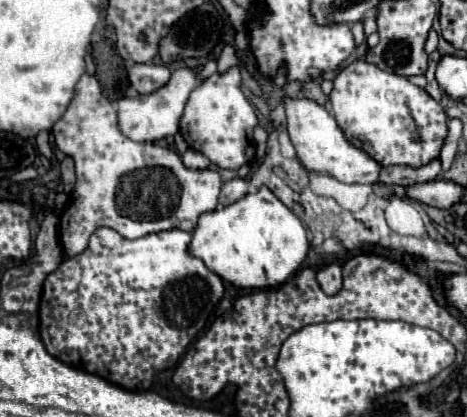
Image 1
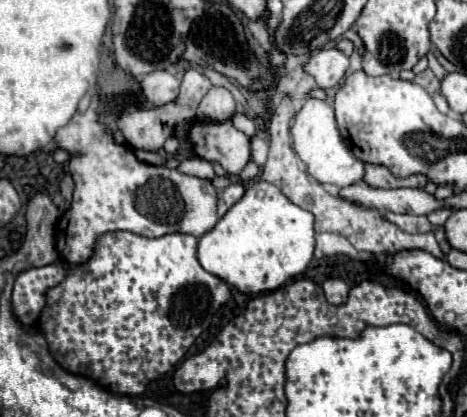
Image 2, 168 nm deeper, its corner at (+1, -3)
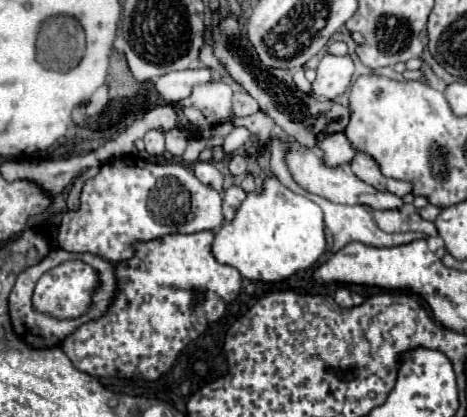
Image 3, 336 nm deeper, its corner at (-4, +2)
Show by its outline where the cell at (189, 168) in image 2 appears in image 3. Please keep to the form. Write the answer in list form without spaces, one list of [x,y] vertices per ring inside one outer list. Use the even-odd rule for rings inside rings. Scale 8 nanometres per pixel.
[[[197,161],[197,163],[195,163],[195,177],[197,177],[201,183],[213,187],[213,189],[219,191],[219,193],[223,191],[223,175],[217,171],[217,167],[215,167],[213,163]]]

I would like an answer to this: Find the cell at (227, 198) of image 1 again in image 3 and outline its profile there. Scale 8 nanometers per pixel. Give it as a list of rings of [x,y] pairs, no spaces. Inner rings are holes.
[[[229,187],[223,193],[223,215],[225,215],[225,221],[231,221],[235,217],[235,211],[243,203],[243,199],[245,199],[245,191],[241,187]]]

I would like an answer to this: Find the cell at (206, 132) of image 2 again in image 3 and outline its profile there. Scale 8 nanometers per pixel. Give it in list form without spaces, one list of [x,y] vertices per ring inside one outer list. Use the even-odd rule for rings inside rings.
[[[235,155],[229,161],[229,169],[233,169],[233,175],[245,175],[247,173],[247,157],[245,155]]]

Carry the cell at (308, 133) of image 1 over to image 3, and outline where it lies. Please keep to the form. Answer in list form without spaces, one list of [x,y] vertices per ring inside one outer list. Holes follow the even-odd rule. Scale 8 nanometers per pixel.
[[[335,133],[333,137],[321,137],[319,149],[325,153],[325,163],[333,165],[333,167],[349,163],[355,153],[355,149],[349,145],[349,141],[343,133]]]

